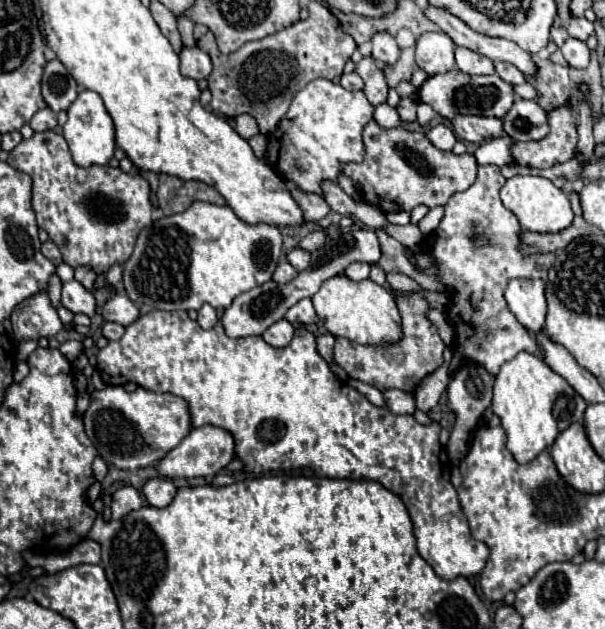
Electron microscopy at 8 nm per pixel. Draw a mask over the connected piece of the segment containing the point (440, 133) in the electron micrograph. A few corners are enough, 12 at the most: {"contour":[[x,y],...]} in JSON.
{"contour":[[437,124],[427,132],[439,150],[451,150],[457,142],[453,130]]}

